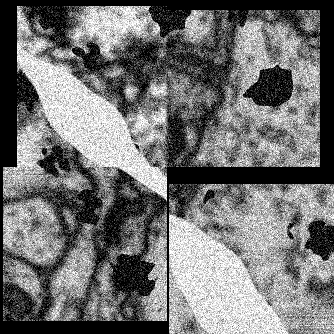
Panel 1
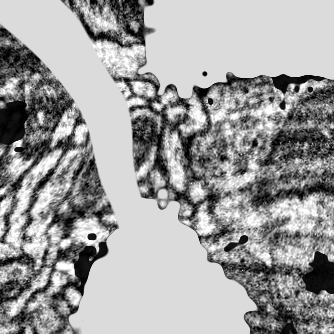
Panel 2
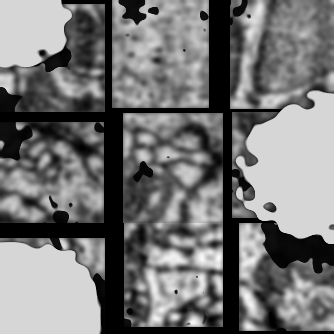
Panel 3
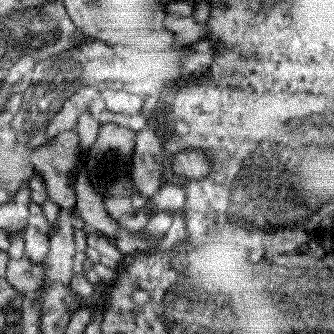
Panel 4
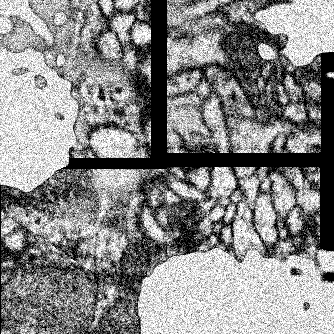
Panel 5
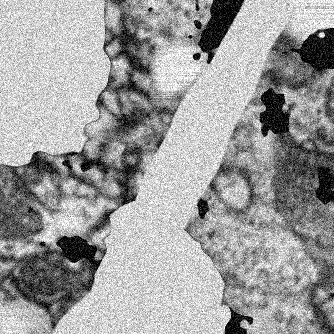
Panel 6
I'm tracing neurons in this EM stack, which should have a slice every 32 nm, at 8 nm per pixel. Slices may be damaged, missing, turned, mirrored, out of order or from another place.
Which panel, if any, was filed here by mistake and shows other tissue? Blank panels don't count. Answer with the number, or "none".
1

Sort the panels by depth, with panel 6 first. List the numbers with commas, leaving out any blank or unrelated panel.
6, 3, 5, 4, 2

